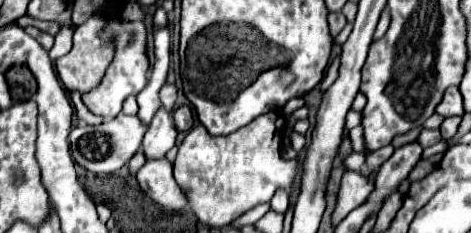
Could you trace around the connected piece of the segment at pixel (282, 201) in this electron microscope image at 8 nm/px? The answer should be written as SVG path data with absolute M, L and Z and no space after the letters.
M278 189L278 191L274 193L270 205L272 205L272 211L276 211L276 213L284 213L284 211L288 209L288 191Z

